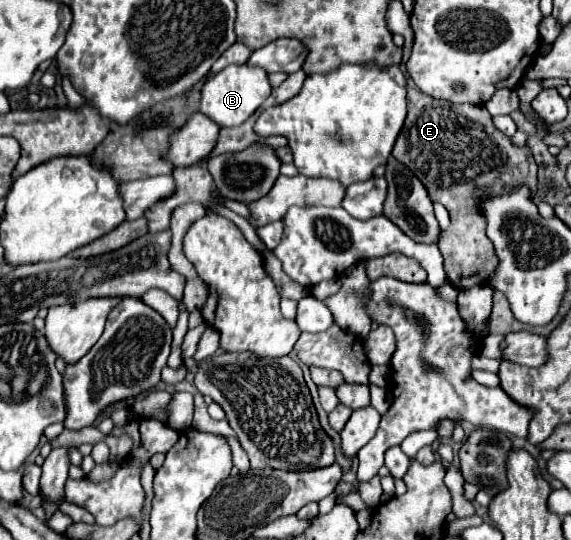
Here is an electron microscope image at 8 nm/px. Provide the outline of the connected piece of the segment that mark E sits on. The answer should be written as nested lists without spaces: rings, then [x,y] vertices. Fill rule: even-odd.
[[[414,87],[406,93],[408,115],[398,135],[392,155],[404,163],[426,187],[434,203],[442,203],[450,213],[450,227],[442,231],[438,249],[444,257],[444,271],[456,289],[484,285],[498,263],[494,247],[488,241],[482,213],[474,209],[474,189],[490,189],[490,193],[506,193],[514,185],[526,185],[530,199],[536,197],[538,179],[536,163],[528,147],[512,145],[510,137],[492,125],[492,117],[482,105],[458,105],[434,99]]]

